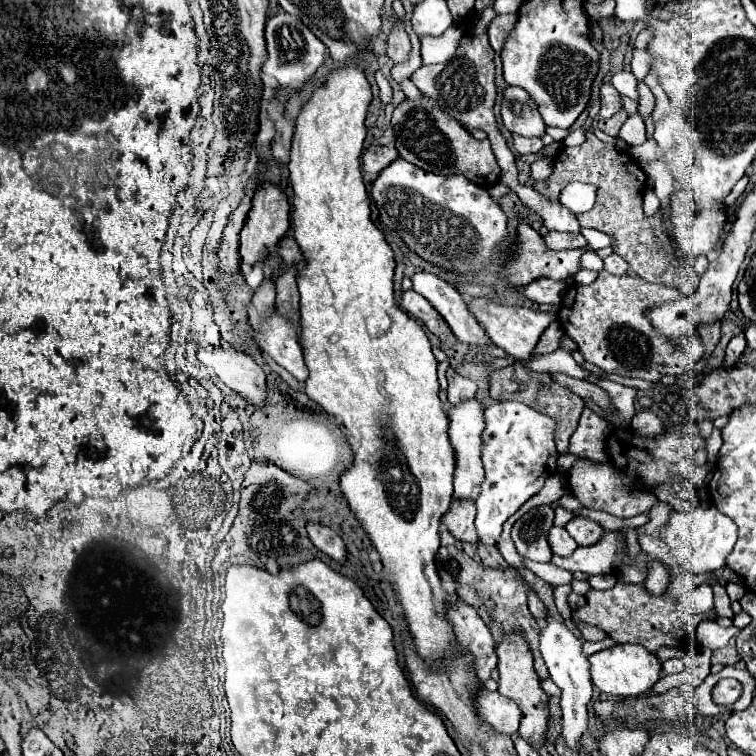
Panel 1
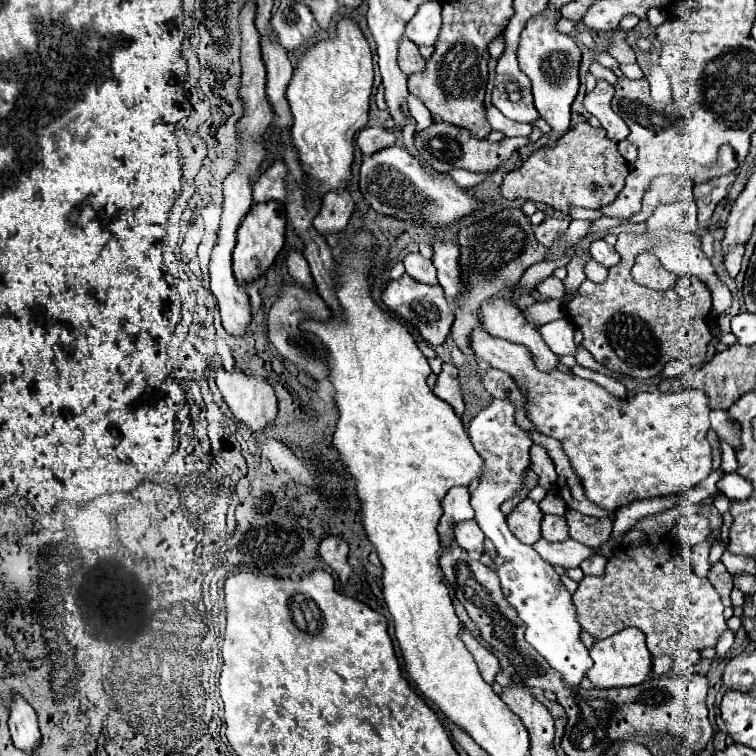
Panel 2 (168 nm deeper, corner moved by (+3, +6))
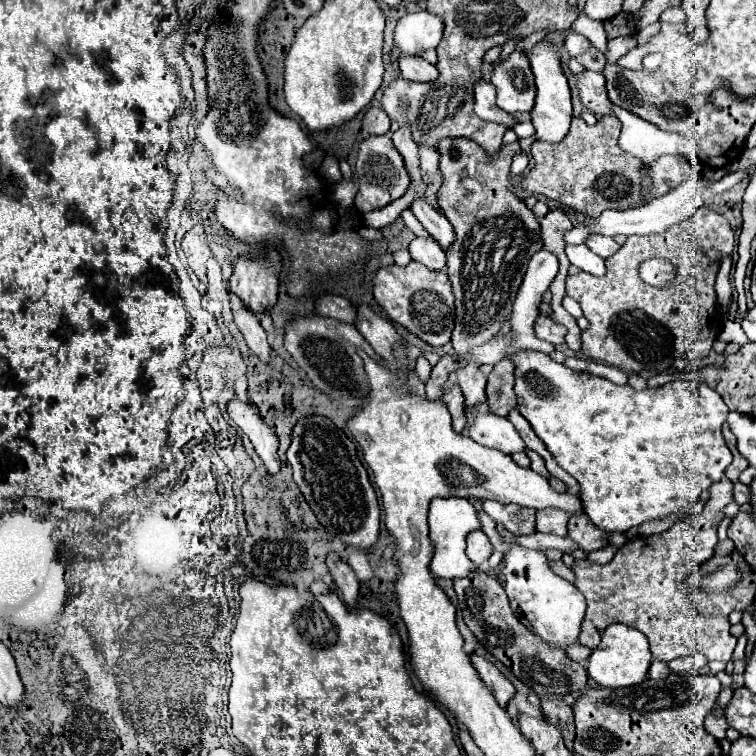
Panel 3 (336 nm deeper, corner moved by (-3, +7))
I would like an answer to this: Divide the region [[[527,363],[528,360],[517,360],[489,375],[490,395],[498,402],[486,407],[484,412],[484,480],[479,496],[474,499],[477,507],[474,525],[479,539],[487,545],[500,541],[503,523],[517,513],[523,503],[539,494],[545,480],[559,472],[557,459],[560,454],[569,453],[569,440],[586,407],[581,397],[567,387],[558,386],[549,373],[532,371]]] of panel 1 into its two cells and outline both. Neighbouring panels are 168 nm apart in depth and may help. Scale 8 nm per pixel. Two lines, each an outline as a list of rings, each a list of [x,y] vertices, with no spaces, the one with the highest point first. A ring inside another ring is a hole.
[[[528,360],[519,361],[508,367],[493,370],[489,375],[490,395],[497,401],[519,401],[532,407],[535,411],[549,415],[557,422],[555,443],[560,454],[569,453],[571,435],[578,427],[581,412],[586,407],[584,400],[571,392],[567,387],[558,386],[549,373],[538,373],[527,367]]]
[[[498,401],[494,405],[485,408],[485,427],[482,431],[482,462],[484,467],[484,480],[480,486],[479,496],[474,499],[477,507],[477,519],[474,525],[477,527],[479,539],[487,545],[495,545],[501,535],[503,523],[517,513],[528,499],[539,494],[545,486],[545,480],[559,472],[557,459],[560,453],[555,443],[557,422],[525,403],[519,401]]]

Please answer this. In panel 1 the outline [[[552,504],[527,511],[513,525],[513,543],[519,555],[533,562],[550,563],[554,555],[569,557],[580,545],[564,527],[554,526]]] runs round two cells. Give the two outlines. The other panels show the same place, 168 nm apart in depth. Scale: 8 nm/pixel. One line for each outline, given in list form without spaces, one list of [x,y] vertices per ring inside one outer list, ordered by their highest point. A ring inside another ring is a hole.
[[[552,504],[527,511],[513,525],[513,543],[519,555],[533,562],[550,563],[553,551],[549,546],[549,531],[554,527],[555,511]]]
[[[552,527],[549,531],[549,546],[554,555],[559,557],[569,557],[580,545],[574,542],[573,537],[569,535],[564,527]]]

